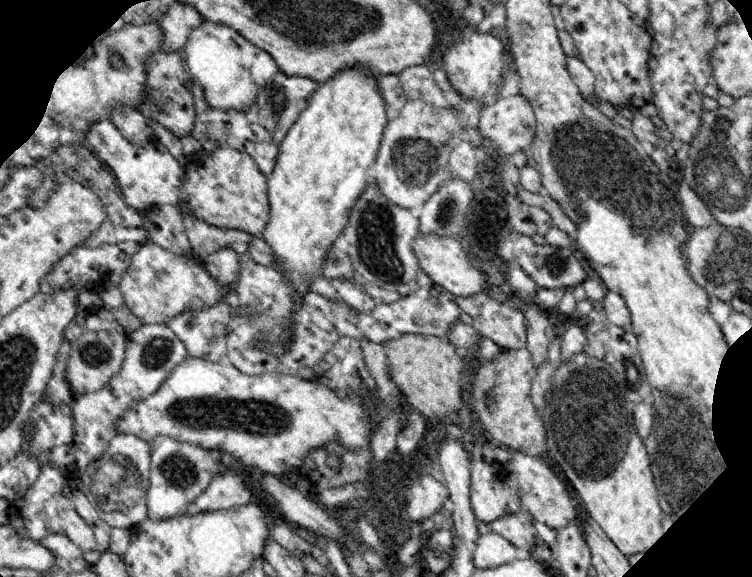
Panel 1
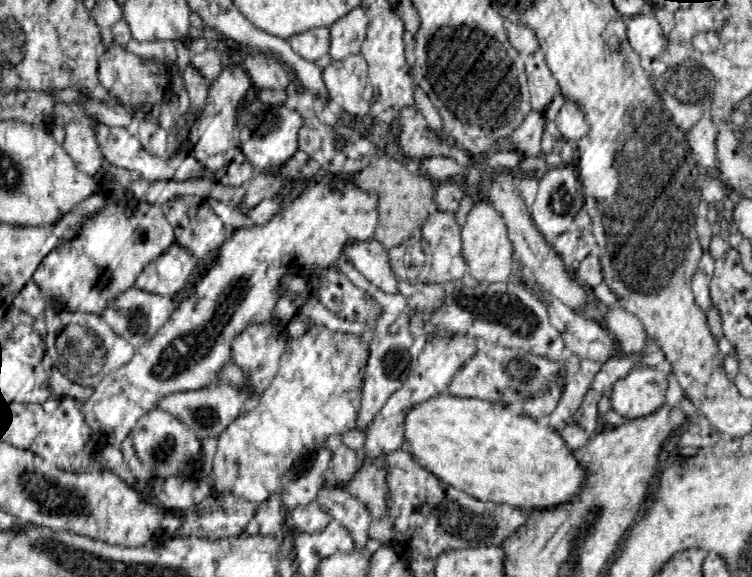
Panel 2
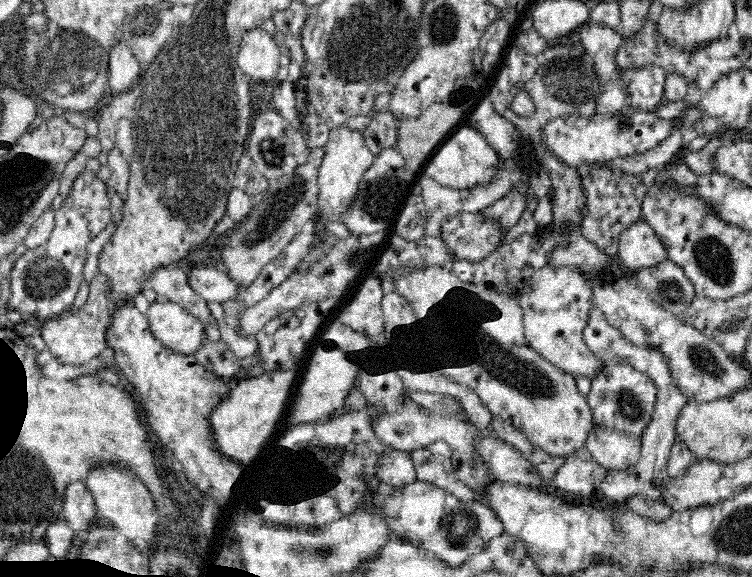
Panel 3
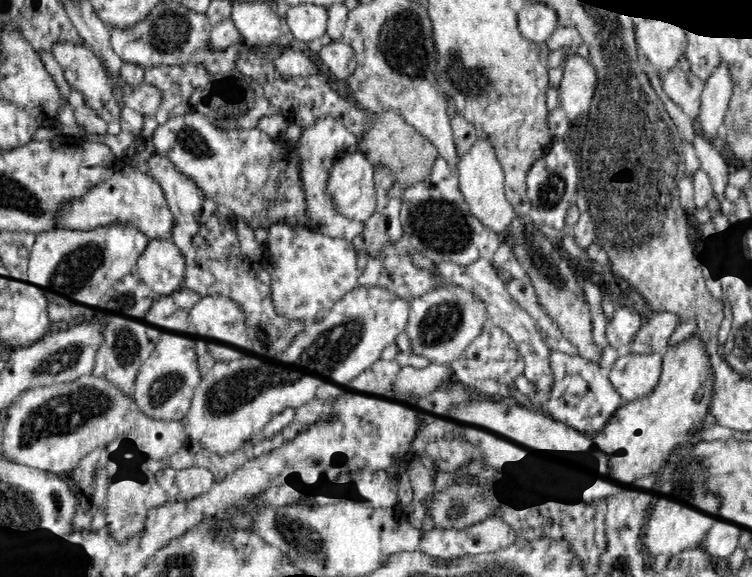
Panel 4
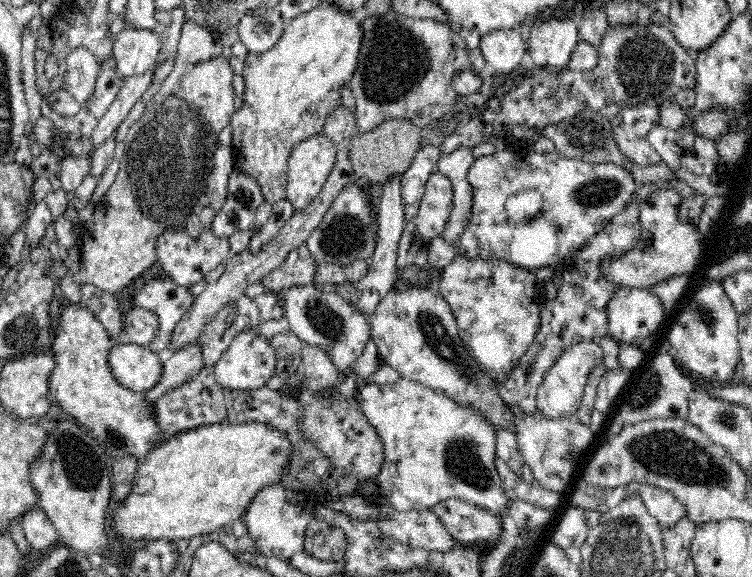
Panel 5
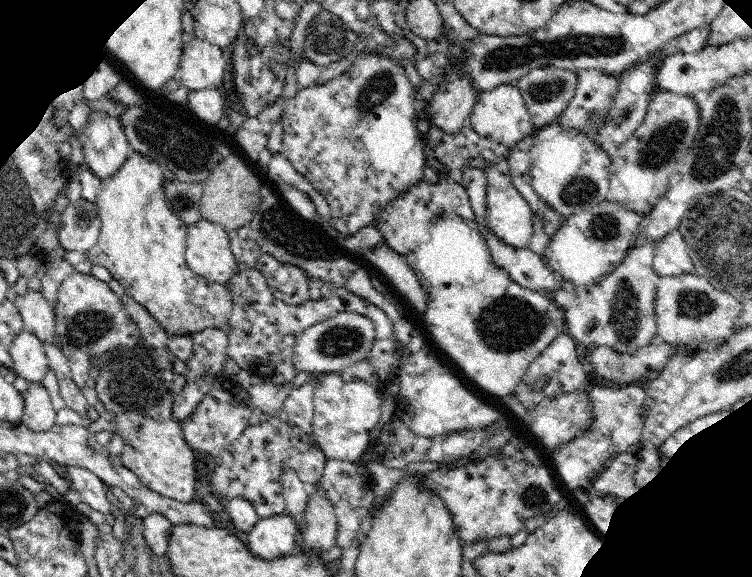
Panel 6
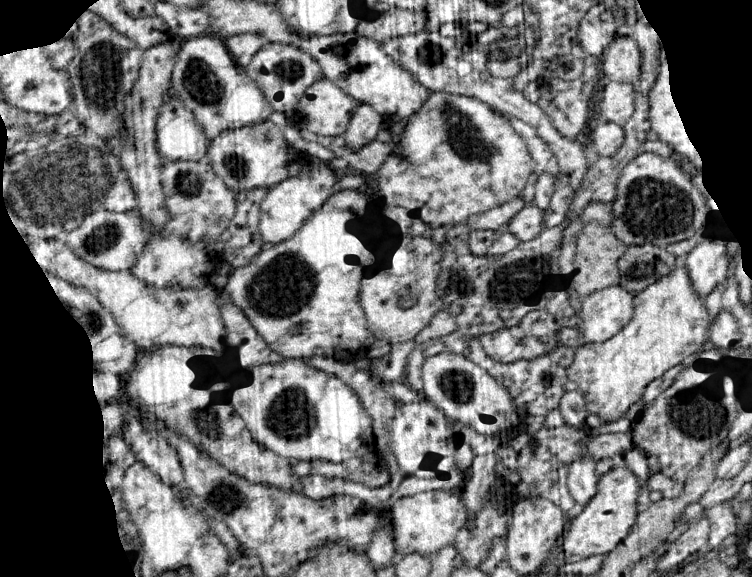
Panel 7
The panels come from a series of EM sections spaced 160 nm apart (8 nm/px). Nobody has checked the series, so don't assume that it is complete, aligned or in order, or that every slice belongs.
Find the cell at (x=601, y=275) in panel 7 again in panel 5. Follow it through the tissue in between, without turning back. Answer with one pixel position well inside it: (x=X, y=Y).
(x=374, y=154)

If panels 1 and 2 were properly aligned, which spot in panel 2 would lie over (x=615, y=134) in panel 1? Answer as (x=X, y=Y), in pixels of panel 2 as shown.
(x=687, y=256)

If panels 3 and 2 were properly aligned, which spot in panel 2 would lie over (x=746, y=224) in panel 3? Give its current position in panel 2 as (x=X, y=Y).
(x=67, y=250)

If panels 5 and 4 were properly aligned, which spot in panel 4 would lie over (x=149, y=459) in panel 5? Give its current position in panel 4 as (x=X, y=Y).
(x=623, y=465)

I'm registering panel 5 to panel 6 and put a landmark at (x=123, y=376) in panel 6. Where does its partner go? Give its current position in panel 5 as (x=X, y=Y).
(x=165, y=152)

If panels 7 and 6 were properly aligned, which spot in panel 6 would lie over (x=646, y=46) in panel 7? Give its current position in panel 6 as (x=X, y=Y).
(x=186, y=0)

